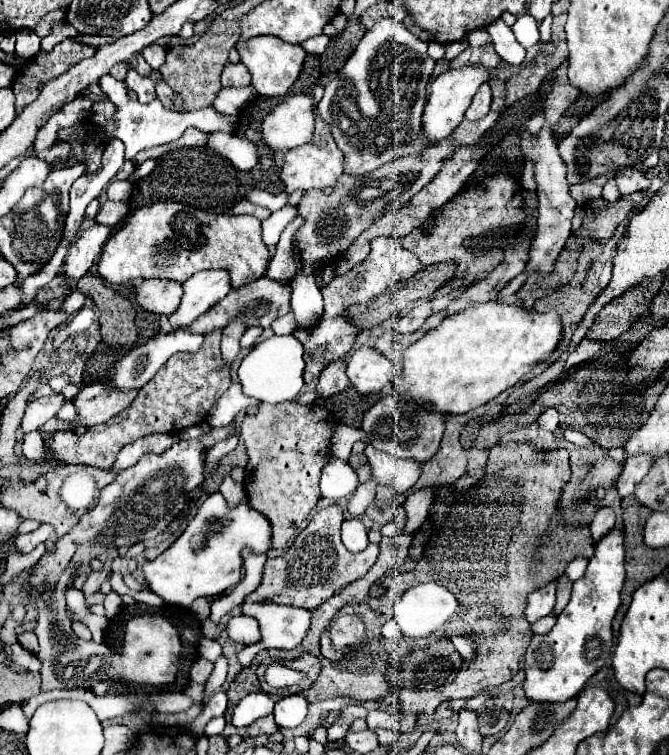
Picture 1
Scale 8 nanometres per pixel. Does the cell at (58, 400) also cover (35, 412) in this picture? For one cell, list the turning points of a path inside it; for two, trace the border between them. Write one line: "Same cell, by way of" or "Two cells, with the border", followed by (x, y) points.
Same cell, by way of (48, 410)

